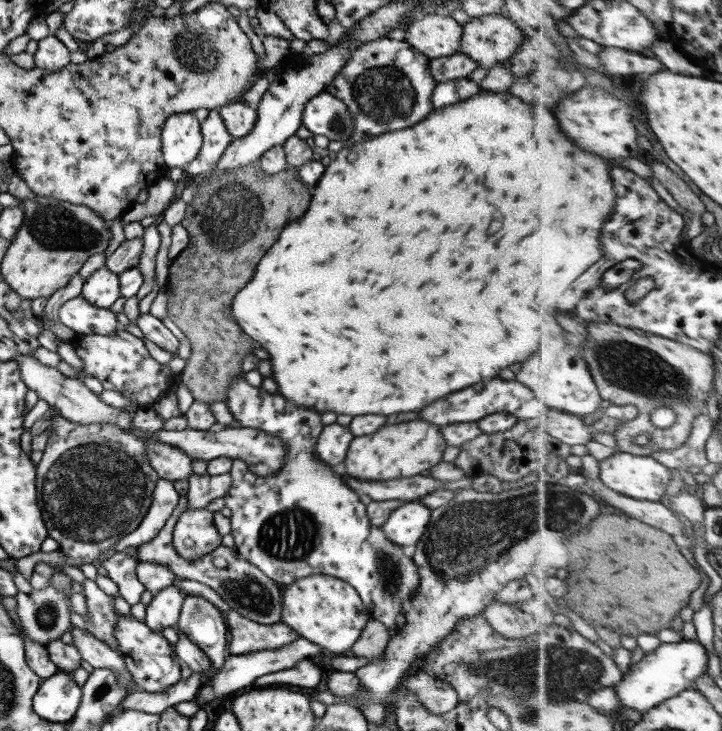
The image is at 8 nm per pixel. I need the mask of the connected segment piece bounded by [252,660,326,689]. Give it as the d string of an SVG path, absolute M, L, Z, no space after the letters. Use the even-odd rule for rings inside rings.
M301 660L295 668L289 668L278 672L268 673L258 677L252 684L257 688L283 686L297 686L297 688L313 689L316 687L323 676L326 676L325 669L321 666L313 665L312 660Z

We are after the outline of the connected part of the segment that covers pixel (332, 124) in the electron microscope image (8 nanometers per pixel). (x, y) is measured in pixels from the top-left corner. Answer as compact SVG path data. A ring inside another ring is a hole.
M322 91L305 103L301 125L312 134L321 134L329 141L346 141L353 134L353 117L345 104L331 93Z

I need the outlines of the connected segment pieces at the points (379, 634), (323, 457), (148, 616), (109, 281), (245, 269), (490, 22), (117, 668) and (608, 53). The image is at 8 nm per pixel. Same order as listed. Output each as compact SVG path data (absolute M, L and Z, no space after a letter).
M368 620L357 640L351 645L353 656L379 656L384 652L389 634L387 628L375 620Z
M329 424L319 433L314 444L314 452L323 463L329 466L339 464L345 458L345 450L351 438L353 436L347 432L347 428Z
M173 584L162 588L152 594L152 599L145 607L145 615L143 616L143 624L159 633L163 626L173 627L178 621L181 603L185 598L185 594L173 586Z
M101 266L82 282L80 296L91 306L108 309L120 297L117 275Z
M258 159L244 167L223 171L215 177L209 172L197 182L193 199L186 204L183 219L179 222L179 226L183 226L187 231L188 244L167 268L166 282L167 317L187 337L191 350L178 377L195 401L205 404L224 401L229 381L237 375L244 375L241 362L246 355L253 352L253 348L257 348L257 344L249 340L235 324L230 310L233 294L243 288L245 282L253 276L259 258L277 240L281 226L289 220L299 218L305 212L311 196L311 189L301 182L293 165L267 174L261 170Z
M501 14L470 18L462 25L459 53L465 54L469 60L476 62L477 67L488 69L495 65L502 65L517 50L523 36L523 32L509 18Z
M70 625L67 631L71 633L71 644L79 651L83 661L89 663L93 669L108 669L115 673L116 684L121 689L128 689L128 694L137 694L136 684L132 682L119 651L109 648L87 630Z
M602 47L597 56L603 70L613 76L627 76L641 72L655 74L663 68L663 62L649 53L637 53L625 49L615 52L612 47Z

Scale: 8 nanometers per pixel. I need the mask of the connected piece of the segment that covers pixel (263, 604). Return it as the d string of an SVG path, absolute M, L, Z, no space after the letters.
M179 494L177 506L159 529L155 537L151 540L137 545L135 552L141 562L153 562L159 566L169 568L177 579L195 580L215 591L231 610L240 612L243 618L249 619L257 624L275 624L280 621L282 594L278 584L267 578L255 564L249 564L247 560L241 558L237 553L232 554L229 547L223 545L216 546L211 552L201 555L201 557L189 561L185 560L173 549L172 530L177 517L187 508L187 496Z

